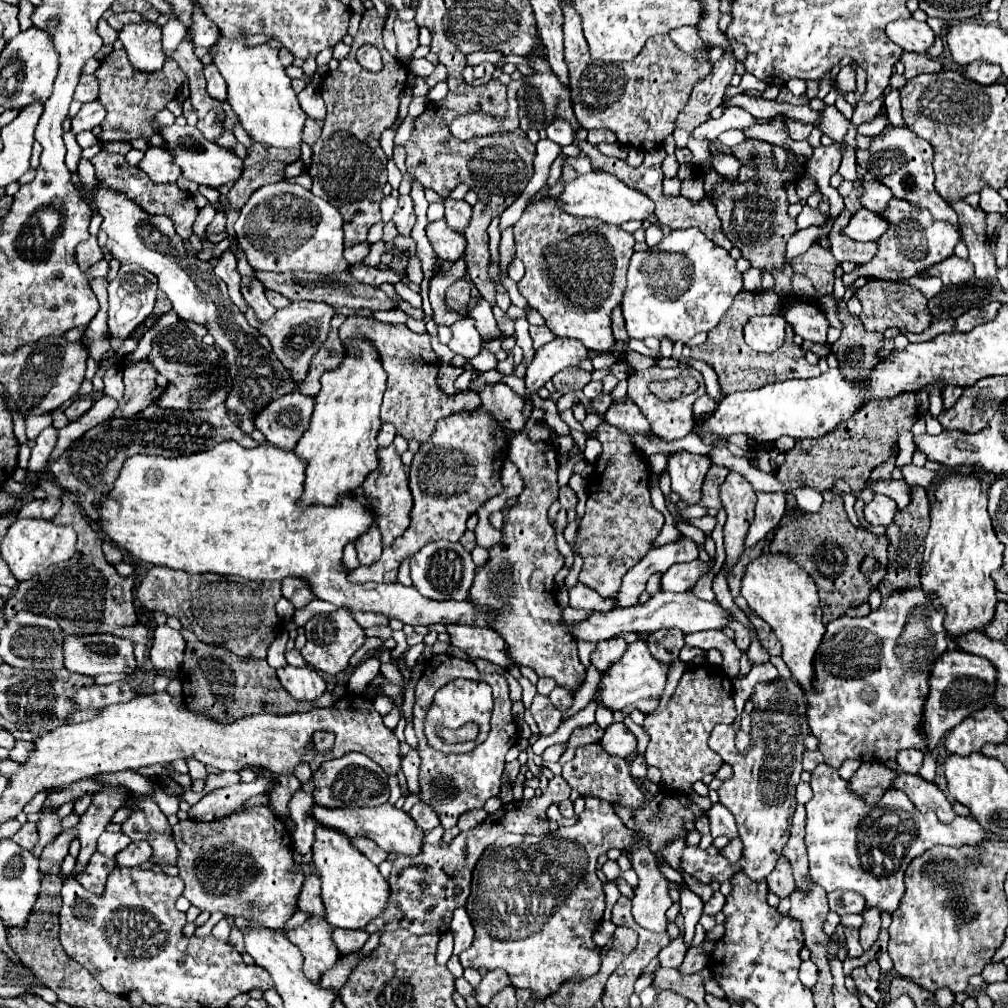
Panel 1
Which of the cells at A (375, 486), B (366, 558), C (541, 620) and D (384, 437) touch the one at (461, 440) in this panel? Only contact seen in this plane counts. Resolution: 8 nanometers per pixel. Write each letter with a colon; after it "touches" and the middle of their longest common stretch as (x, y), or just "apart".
A: touches (410, 509)
B: touches (375, 561)
C: touches (508, 449)
D: apart

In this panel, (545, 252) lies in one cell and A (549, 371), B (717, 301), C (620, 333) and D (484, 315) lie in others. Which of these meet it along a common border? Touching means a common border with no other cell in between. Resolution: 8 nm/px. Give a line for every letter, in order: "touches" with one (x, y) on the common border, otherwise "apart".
A: touches (576, 339)
B: touches (625, 278)
C: touches (611, 323)
D: apart

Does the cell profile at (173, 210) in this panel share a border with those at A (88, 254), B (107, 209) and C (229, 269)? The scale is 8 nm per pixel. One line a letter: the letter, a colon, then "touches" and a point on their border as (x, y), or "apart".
A: apart
B: touches (144, 209)
C: apart

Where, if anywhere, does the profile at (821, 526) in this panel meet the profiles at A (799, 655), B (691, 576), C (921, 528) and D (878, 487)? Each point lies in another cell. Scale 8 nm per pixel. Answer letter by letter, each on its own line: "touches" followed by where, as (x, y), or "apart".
A: touches (808, 575)
B: apart
C: touches (886, 559)
D: apart

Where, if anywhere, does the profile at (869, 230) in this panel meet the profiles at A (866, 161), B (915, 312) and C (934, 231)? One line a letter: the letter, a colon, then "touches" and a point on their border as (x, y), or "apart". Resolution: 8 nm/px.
A: apart
B: apart
C: touches (886, 228)

